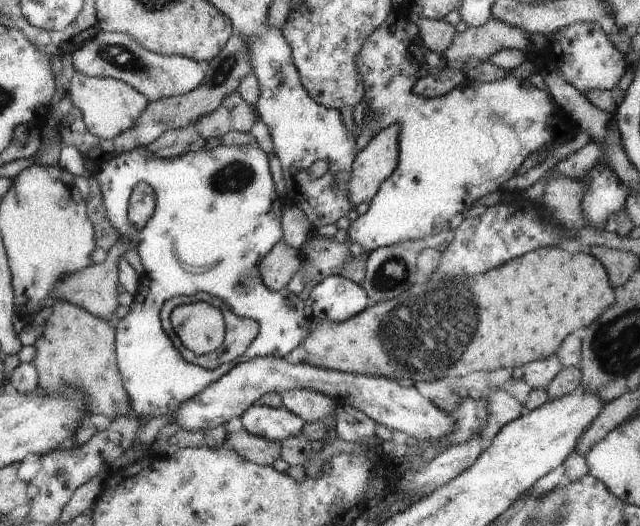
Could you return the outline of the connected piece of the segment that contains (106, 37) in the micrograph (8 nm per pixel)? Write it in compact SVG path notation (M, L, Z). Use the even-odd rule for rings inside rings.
M100 30L91 44L81 43L81 47L78 47L71 57L77 73L92 78L102 77L122 81L142 93L150 102L185 95L197 89L205 76L205 64L178 55L153 53L125 33Z

